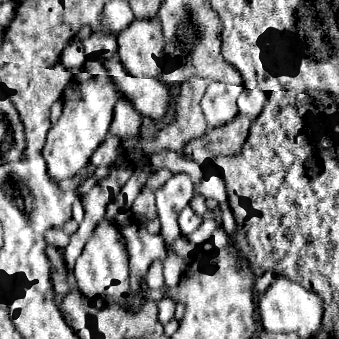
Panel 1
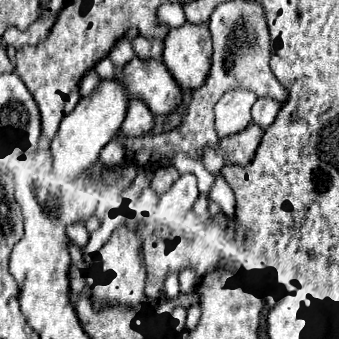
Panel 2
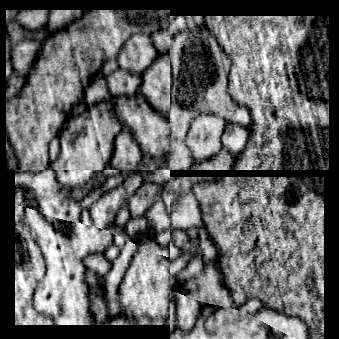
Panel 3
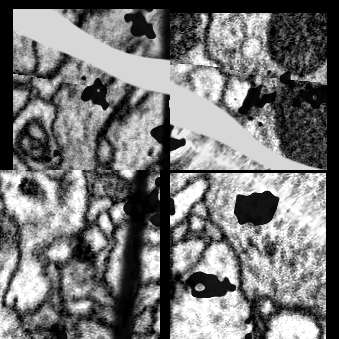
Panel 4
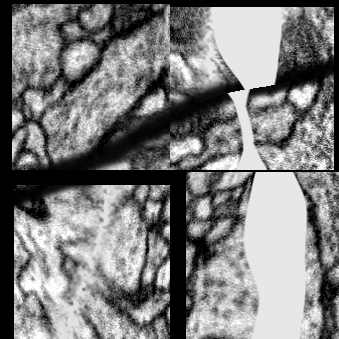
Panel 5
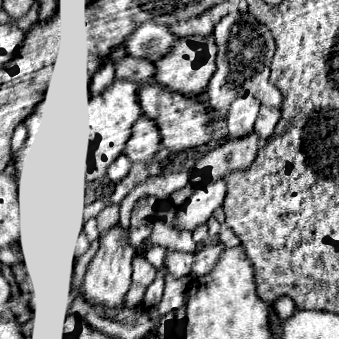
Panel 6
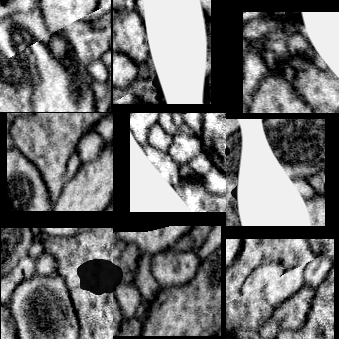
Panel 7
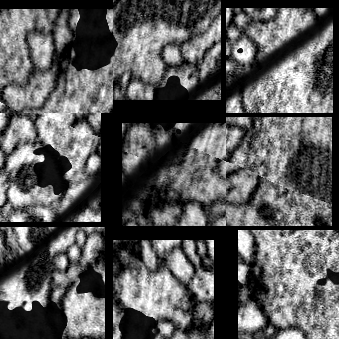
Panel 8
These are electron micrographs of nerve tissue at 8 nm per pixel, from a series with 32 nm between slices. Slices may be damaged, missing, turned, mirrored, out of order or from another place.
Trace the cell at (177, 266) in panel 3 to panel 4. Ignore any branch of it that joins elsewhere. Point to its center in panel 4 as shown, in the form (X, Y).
(155, 260)

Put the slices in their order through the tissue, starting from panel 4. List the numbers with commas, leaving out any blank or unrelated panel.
4, 6, 5, 3, 1, 2, 7, 8

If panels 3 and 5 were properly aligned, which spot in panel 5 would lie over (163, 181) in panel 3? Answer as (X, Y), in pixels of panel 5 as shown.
(172, 158)

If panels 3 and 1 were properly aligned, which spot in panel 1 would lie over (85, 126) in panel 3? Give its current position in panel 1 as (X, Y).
(86, 91)

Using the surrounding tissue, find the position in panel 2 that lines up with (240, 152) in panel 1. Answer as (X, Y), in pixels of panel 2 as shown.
(250, 160)

